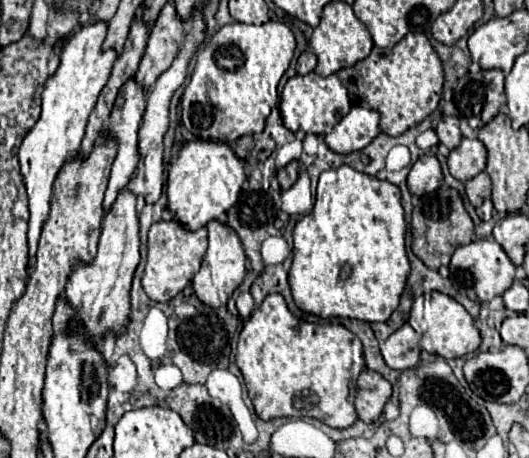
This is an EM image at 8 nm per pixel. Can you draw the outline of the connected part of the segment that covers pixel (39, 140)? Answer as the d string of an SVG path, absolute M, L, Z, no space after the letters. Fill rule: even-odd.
M94 22L90 26L80 28L72 38L68 38L60 52L60 66L52 78L46 80L42 92L42 114L34 128L24 136L20 144L20 168L24 186L28 192L28 208L30 208L30 222L28 222L28 276L34 272L34 256L42 232L42 224L46 216L50 216L50 204L54 194L54 180L58 172L78 156L80 142L88 124L88 116L94 110L98 100L98 92L106 86L110 78L110 68L114 66L116 52L108 50L102 52L102 44L106 38L106 24Z

